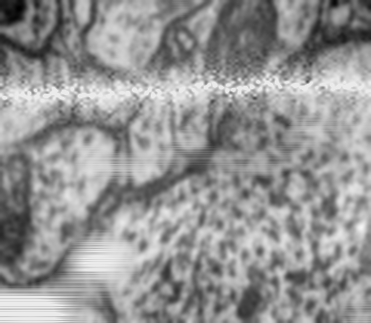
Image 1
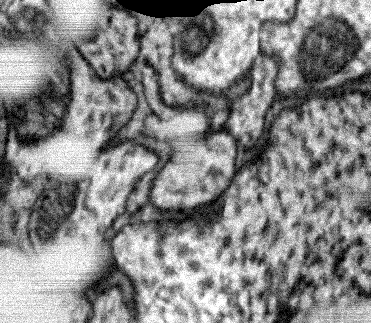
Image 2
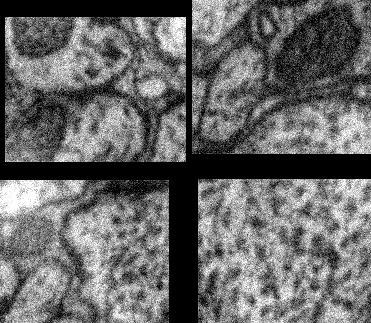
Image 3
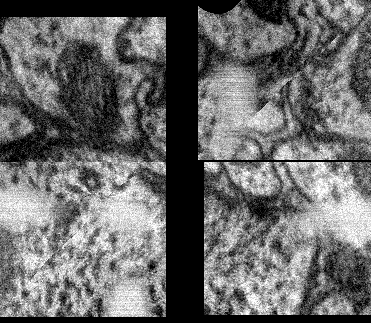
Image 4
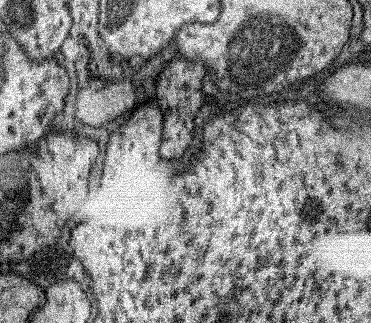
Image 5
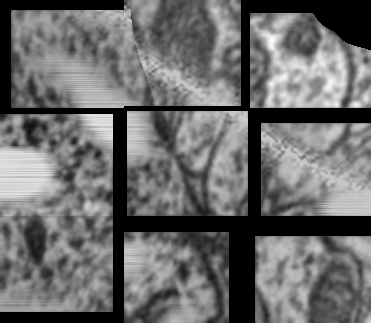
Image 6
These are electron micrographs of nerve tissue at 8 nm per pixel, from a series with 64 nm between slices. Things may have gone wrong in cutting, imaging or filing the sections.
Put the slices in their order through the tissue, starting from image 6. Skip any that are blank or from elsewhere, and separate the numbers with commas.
6, 3, 1, 4, 5, 2

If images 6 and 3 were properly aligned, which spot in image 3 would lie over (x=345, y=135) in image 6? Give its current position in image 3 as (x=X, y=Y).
(x=152, y=33)

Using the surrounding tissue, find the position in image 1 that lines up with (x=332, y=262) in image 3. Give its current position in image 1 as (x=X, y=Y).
(x=327, y=215)

